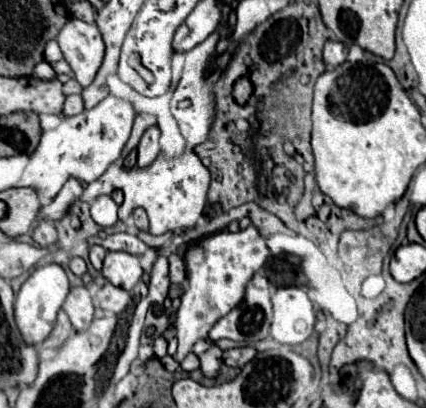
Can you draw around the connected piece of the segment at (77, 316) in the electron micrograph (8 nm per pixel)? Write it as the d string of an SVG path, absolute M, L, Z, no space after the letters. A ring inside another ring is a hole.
M85 285L73 287L65 299L63 309L69 315L73 327L77 331L85 331L93 321L93 301L91 301L89 289Z

